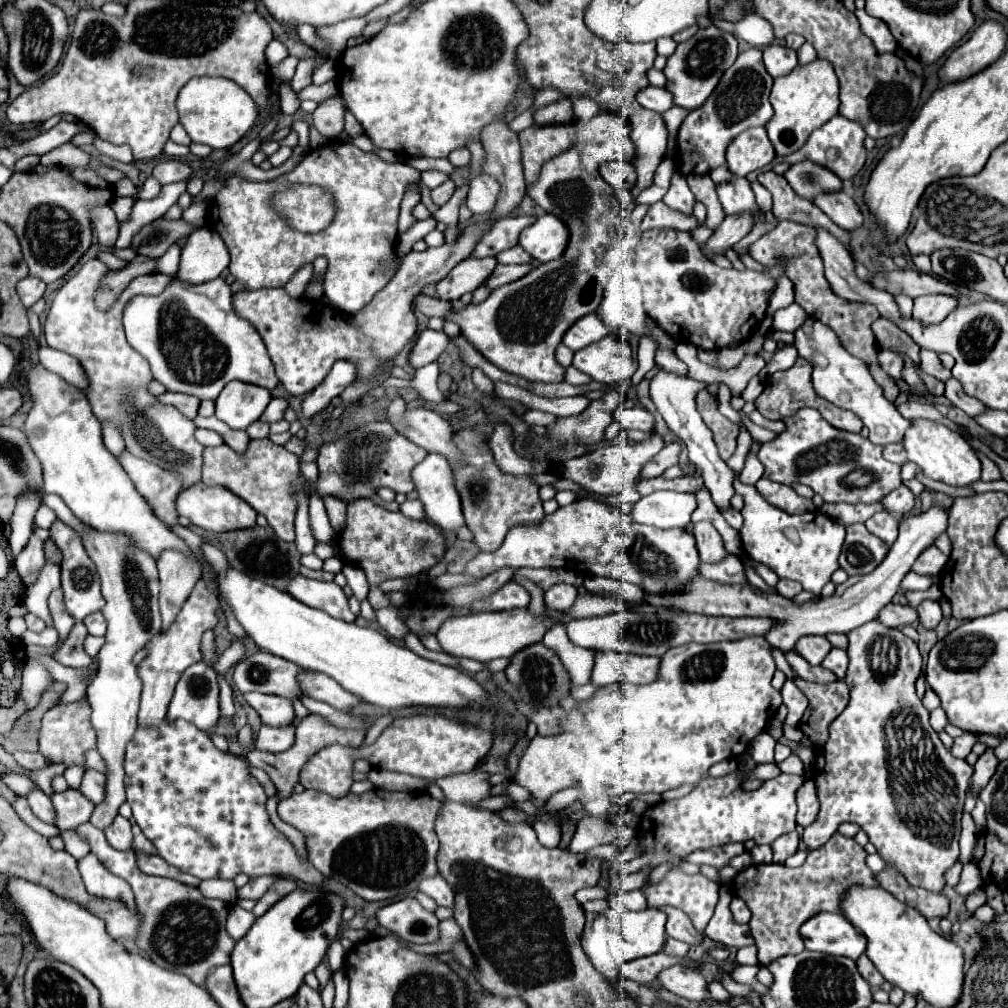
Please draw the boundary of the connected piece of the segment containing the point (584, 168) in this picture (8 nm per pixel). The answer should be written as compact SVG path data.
M604 111L588 123L578 123L576 129L576 143L568 151L546 161L540 179L528 191L546 213L560 217L568 227L570 239L566 251L554 261L540 263L522 279L494 289L480 305L468 305L448 315L490 363L528 381L560 383L564 379L564 367L558 365L554 351L574 321L598 309L608 277L622 263L626 253L620 241L622 225L628 215L616 199L614 189L600 177L598 165L612 159L636 159L636 147L628 137L632 129L628 129L624 113Z

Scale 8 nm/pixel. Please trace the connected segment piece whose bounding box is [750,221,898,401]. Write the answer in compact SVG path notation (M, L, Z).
M782 221L782 223L778 223L776 229L768 231L764 237L760 237L756 243L752 243L752 247L750 247L752 259L758 261L760 265L766 265L766 267L776 265L780 259L784 259L786 261L786 265L784 265L786 277L794 285L794 301L810 317L816 317L824 325L832 327L832 331L840 337L840 343L846 347L846 351L852 353L854 357L860 357L864 363L868 363L870 373L874 375L874 379L878 381L878 385L882 385L888 401L894 401L898 397L898 387L882 371L882 367L876 361L878 343L876 343L876 337L874 337L874 333L870 329L872 321L876 321L880 317L880 313L870 303L852 303L852 301L848 303L848 301L836 297L830 291L828 281L824 277L824 265L822 265L822 259L818 255L818 247L816 247L814 239L816 239L816 229L814 227L800 225L800 223L792 223L792 221Z

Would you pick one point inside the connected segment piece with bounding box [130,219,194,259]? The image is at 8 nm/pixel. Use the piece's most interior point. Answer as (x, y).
(152, 241)

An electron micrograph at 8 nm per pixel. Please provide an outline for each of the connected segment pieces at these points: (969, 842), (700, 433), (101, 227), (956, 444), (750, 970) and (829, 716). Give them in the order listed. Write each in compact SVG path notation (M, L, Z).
M964 812L961 819L961 834L959 839L959 860L961 860L963 864L966 864L972 855L978 834L978 830L971 814Z
M660 369L650 383L650 397L656 405L656 409L660 411L660 415L664 417L664 421L668 423L670 431L686 445L688 449L688 457L690 461L702 471L702 479L704 485L708 487L708 491L712 493L712 501L718 507L720 513L732 509L730 499L734 497L734 489L732 489L732 481L734 481L734 473L730 471L730 467L718 457L714 439L712 439L712 431L704 425L700 413L696 411L696 395L698 391L706 389L704 381L696 381L690 379L686 375L676 375L676 373L668 373L666 369Z
M100 205L100 207L92 207L88 213L90 213L92 227L96 229L98 243L104 247L114 247L118 231L120 231L114 211L108 205Z
M910 419L910 427L904 433L904 451L908 461L916 463L928 479L948 483L952 487L966 487L980 479L980 461L974 455L972 447L960 437L960 433L948 429L944 423Z
M743 965L735 968L730 974L735 981L742 984L748 984L758 994L764 994L766 993L766 986L759 983L755 977L759 969L759 965Z
M796 679L796 685L808 697L810 707L804 713L800 729L804 731L802 743L810 749L818 749L828 739L828 725L844 711L848 705L848 685L844 681L820 685L804 679Z

